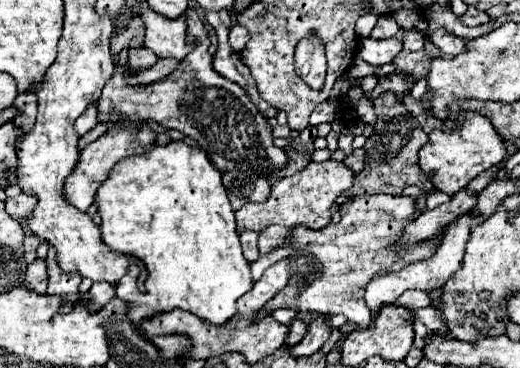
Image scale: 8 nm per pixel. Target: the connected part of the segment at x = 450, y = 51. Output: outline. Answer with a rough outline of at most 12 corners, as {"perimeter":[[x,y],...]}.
{"perimeter":[[447,29],[427,37],[441,53],[459,55],[467,51],[465,37]]}

